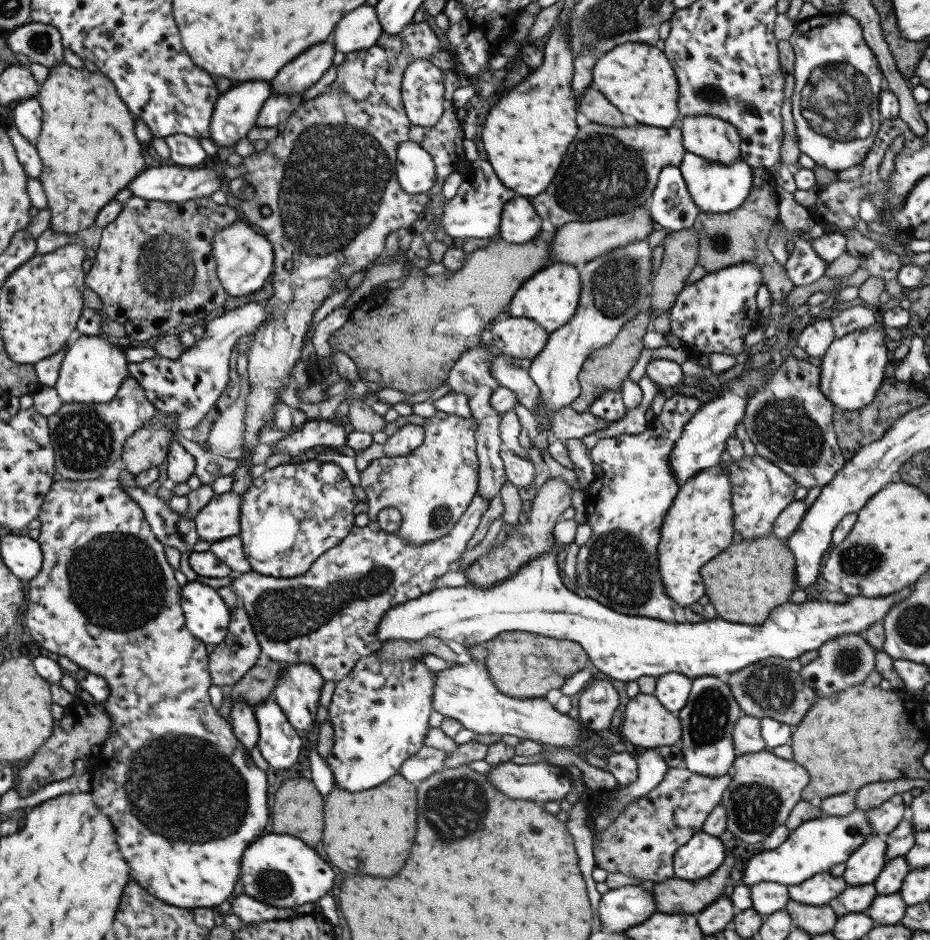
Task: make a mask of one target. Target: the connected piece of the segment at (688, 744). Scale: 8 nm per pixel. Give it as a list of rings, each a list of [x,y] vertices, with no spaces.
[[[702,676],[692,680],[687,703],[677,714],[681,722],[682,754],[686,769],[702,776],[729,774],[736,759],[733,728],[742,714],[724,678]]]

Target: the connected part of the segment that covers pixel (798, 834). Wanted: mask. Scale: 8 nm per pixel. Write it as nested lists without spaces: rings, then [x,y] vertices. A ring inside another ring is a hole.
[[[855,809],[847,816],[824,816],[804,821],[792,829],[788,838],[778,848],[763,849],[749,857],[743,868],[743,884],[752,886],[759,882],[776,882],[784,886],[799,885],[815,874],[830,870],[836,864],[846,862],[847,858],[873,832],[864,810]]]

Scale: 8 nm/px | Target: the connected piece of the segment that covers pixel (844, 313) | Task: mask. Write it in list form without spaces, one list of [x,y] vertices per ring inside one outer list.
[[[861,305],[838,311],[837,315],[831,318],[835,338],[846,336],[855,330],[871,327],[879,322],[876,313],[875,307]]]

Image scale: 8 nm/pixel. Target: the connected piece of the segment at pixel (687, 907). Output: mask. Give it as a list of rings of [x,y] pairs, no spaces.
[[[729,851],[720,868],[706,878],[690,881],[674,877],[649,884],[657,912],[696,915],[724,894],[734,864],[736,859]]]

